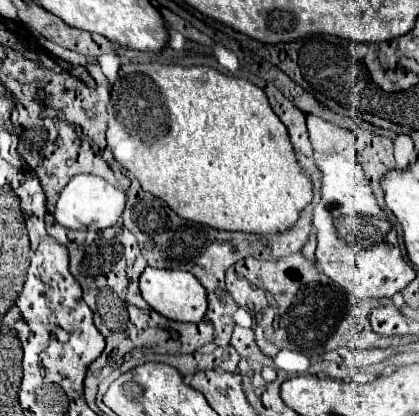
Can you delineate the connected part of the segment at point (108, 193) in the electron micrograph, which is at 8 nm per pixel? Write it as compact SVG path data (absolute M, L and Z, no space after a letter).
M77 174L69 180L69 184L63 188L57 206L55 206L55 220L65 228L87 228L87 230L103 230L113 226L125 208L127 194L113 184L109 184L105 178L99 178L95 174Z

